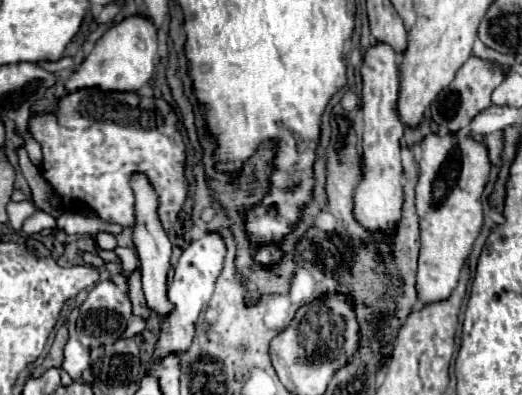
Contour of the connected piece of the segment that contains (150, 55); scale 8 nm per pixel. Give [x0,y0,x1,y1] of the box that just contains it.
[65,16,157,94]

